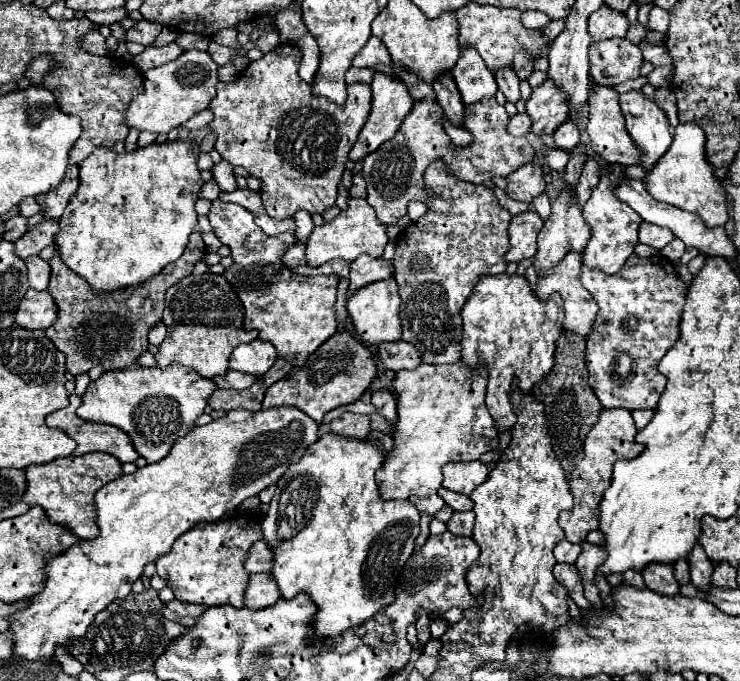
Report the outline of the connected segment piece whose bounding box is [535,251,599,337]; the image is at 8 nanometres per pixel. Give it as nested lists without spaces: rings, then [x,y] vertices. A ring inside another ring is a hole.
[[[573,251],[573,255],[565,255],[557,267],[549,275],[541,275],[535,287],[535,293],[539,299],[549,299],[551,293],[559,291],[565,301],[565,321],[563,329],[575,331],[583,337],[589,335],[595,317],[597,317],[597,303],[589,295],[589,291],[581,285],[579,279],[581,269],[581,253]]]

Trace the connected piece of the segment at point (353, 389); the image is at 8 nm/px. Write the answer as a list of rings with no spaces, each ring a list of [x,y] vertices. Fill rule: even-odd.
[[[337,331],[329,337],[313,355],[309,355],[303,367],[293,369],[285,379],[273,383],[263,399],[263,409],[293,405],[305,411],[317,423],[323,421],[323,415],[335,407],[355,403],[371,385],[377,375],[377,363],[373,353],[357,341],[349,331]]]

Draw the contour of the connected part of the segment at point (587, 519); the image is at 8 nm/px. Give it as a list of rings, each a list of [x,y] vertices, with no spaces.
[[[603,409],[599,415],[599,421],[591,427],[587,433],[587,439],[583,443],[583,459],[571,473],[571,489],[575,497],[575,505],[569,511],[563,511],[559,517],[559,525],[565,531],[565,537],[571,543],[583,543],[587,539],[587,533],[593,529],[599,529],[597,515],[599,515],[599,503],[603,499],[605,489],[611,485],[611,473],[613,463],[623,459],[635,459],[645,449],[641,443],[635,441],[637,427],[629,411],[625,409]]]

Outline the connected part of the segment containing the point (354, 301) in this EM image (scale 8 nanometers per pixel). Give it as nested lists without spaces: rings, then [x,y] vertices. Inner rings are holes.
[[[393,277],[377,281],[377,283],[369,283],[357,291],[353,291],[347,299],[347,311],[353,319],[353,327],[355,327],[355,335],[361,341],[379,345],[383,341],[397,341],[401,339],[401,319],[399,319],[399,293],[397,293],[397,283]]]

